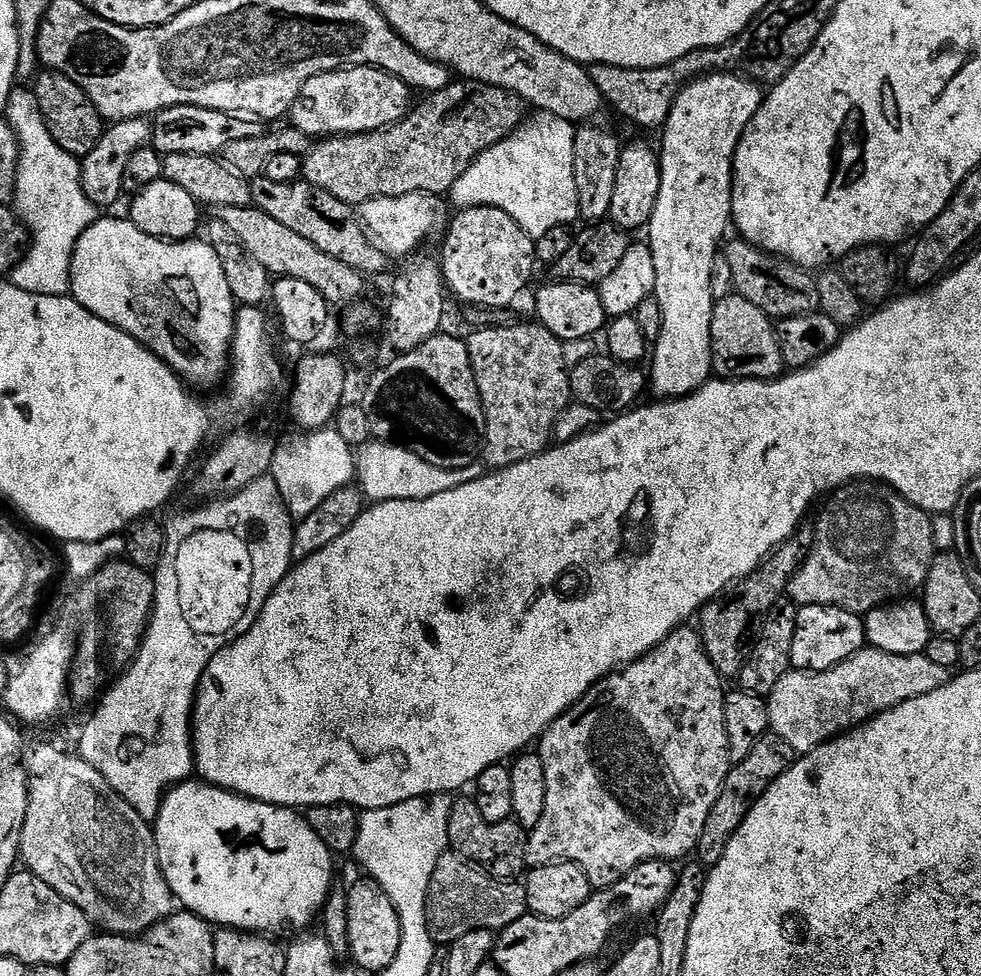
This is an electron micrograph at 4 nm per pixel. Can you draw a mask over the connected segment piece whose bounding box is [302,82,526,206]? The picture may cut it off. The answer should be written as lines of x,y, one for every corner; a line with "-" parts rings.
450,82
442,90
431,93
427,97
428,100
424,105
413,107
408,113
408,117
401,120
399,124
393,124
390,128
385,128
378,132
361,132
358,136
334,136
324,138
319,141
320,144
311,149
308,155
302,160
302,176
309,184
313,184
315,188
326,190
330,194
334,194
336,200
341,200
353,206
365,204
367,200
372,200
376,196
401,196
402,194
414,194
415,192
426,192
429,194
447,193
454,186
454,182
458,182
458,178
462,178
462,174
466,174
466,170
478,159
486,150
490,150
490,146
494,146
498,142
502,142
511,132
516,131
521,124
525,123
526,105
520,97
515,96
513,92
507,92
505,88
498,86
490,86
489,84
477,84
475,82

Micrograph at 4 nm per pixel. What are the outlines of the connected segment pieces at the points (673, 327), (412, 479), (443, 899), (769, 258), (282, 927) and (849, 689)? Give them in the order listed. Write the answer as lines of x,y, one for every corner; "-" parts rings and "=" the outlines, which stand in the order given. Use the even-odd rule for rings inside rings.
705,74
687,84
680,89
676,95
674,106
668,115
668,121
664,123
662,135
664,135
664,145
659,145
658,155
660,158
660,193
658,194
658,202
654,206
654,214
652,221
646,226
646,243
654,254
654,270
656,271
656,301
660,303
662,310
662,334
654,341
654,351
651,353
652,372
650,368
650,384
656,387
657,397
660,398
679,398
682,396
691,396
697,388
707,384
712,371
712,339
710,338
710,322
712,321
712,291
710,290
710,270
712,263
716,260
718,249
721,247
722,241
725,239
724,231
730,228
732,218
732,163
734,162
734,154
738,142
742,138
742,134
746,130
748,123
754,118
754,114
758,114
758,110
762,106
766,95
765,89
760,89
761,85
755,79
747,78
743,80
740,76
732,76
740,74
=
392,446
387,451
388,456
383,456
380,452
368,452
358,460
358,484
360,480
359,487
363,495
372,502
434,498
434,494
446,494
446,490
454,490
486,474
485,461
480,458
465,468
443,468
430,466
426,456
416,450
=
446,851
438,858
430,878
426,902
426,918
432,939
440,946
451,946
458,938
483,928
502,930
528,912
528,895
523,883
495,880
454,851
=
743,238
729,239
723,245
722,255
730,262
732,287
742,297
773,318
804,316
817,311
820,299
816,293
816,281
811,271
771,252
765,252
-
728,244
728,245
727,245
=
189,778
163,797
154,831
160,869
170,890
187,911
213,925
253,934
280,934
276,932
306,927
328,900
334,854
299,811
249,800
226,788
=
865,646
846,662
825,672
790,670
778,678
778,686
766,697
768,722
771,731
786,738
797,754
813,752
820,744
859,728
873,716
946,686
949,679
950,669
930,662
926,654
886,654

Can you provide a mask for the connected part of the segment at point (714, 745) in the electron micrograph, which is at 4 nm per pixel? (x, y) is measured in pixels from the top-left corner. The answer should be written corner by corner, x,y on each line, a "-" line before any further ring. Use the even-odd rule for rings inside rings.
681,626
670,633
657,648
647,652
633,664
627,665
619,674
604,677
574,707
559,716
538,741
538,755
542,758
542,766
546,770
546,810
542,810
538,826
534,826
527,833
524,845
525,865
533,869
553,862
576,864
584,871
593,889
603,890
618,883
639,864
645,864
648,860
676,862
679,856
684,856
687,852
695,853
702,826
706,826
706,818
710,818
710,810
714,810
714,802
718,802
718,794
722,794
722,786
726,782
730,767
724,709
726,687
724,688
723,683
725,684
725,681
720,671
712,665
704,652
704,643
700,641
699,631
692,626

